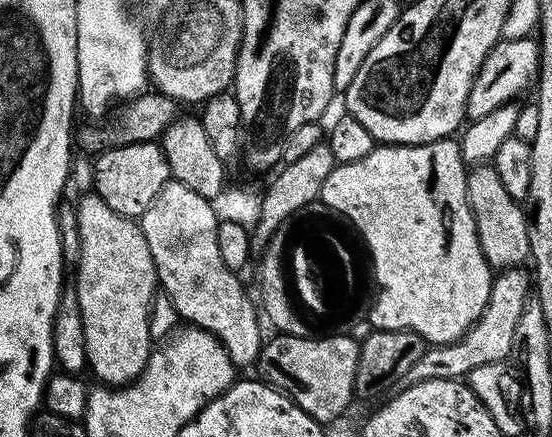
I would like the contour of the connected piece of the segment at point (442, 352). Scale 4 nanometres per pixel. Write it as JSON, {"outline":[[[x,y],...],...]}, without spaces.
{"outline":[[[522,267],[502,269],[492,279],[489,302],[477,323],[454,344],[428,347],[427,352],[421,354],[421,358],[417,358],[416,364],[409,369],[409,374],[401,378],[398,387],[408,388],[426,380],[462,381],[469,374],[469,370],[477,366],[507,360],[513,346],[513,330],[521,319],[521,310],[525,310],[525,302],[533,288],[532,277],[528,273],[526,276],[523,271]]]}

